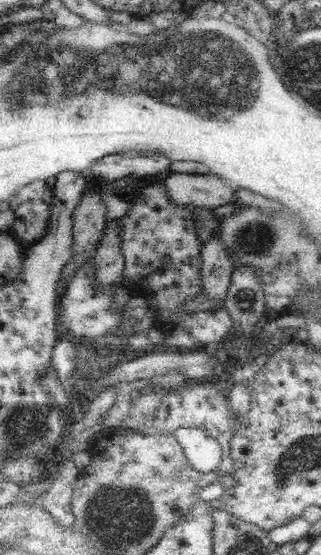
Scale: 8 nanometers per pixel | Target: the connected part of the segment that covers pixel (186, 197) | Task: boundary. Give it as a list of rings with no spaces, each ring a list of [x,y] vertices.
[[[179,173],[177,175],[171,175],[165,183],[164,194],[166,198],[179,205],[179,207],[189,207],[191,209],[195,207],[201,207],[203,209],[215,210],[222,206],[227,206],[231,203],[233,193],[225,185],[221,185],[219,178],[210,175],[197,175],[189,173]]]

